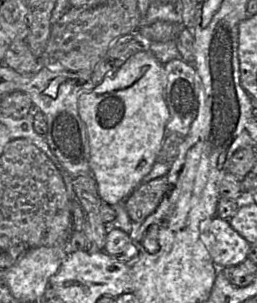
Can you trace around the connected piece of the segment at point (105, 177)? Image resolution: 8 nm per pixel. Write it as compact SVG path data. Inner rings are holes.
M139 51L114 75L106 76L92 91L78 98L78 113L89 141L90 173L97 182L100 198L110 206L126 200L157 162L170 116L165 86L163 64L150 51Z

